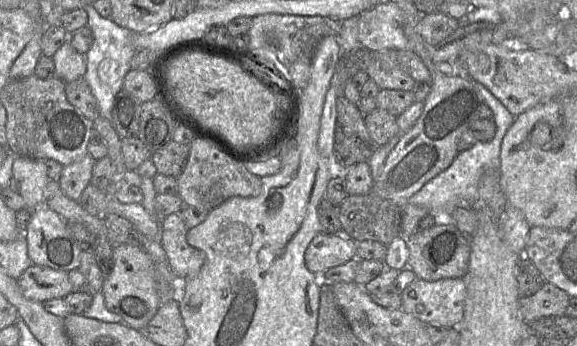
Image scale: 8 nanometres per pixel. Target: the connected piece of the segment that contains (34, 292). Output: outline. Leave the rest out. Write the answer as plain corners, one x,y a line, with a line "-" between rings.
31,265
16,280
24,297
40,303
73,292
67,271
46,266

